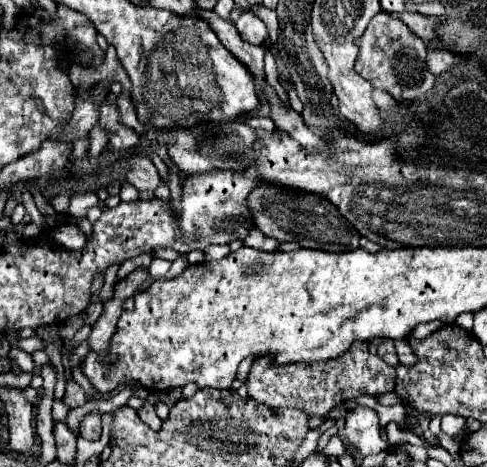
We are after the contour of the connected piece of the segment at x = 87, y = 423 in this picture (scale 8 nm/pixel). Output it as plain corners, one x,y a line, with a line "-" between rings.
92,413
84,419
82,427
80,427
80,437
88,439
88,441
96,441
100,439
100,431
102,431
102,425
100,425
100,415
98,413

